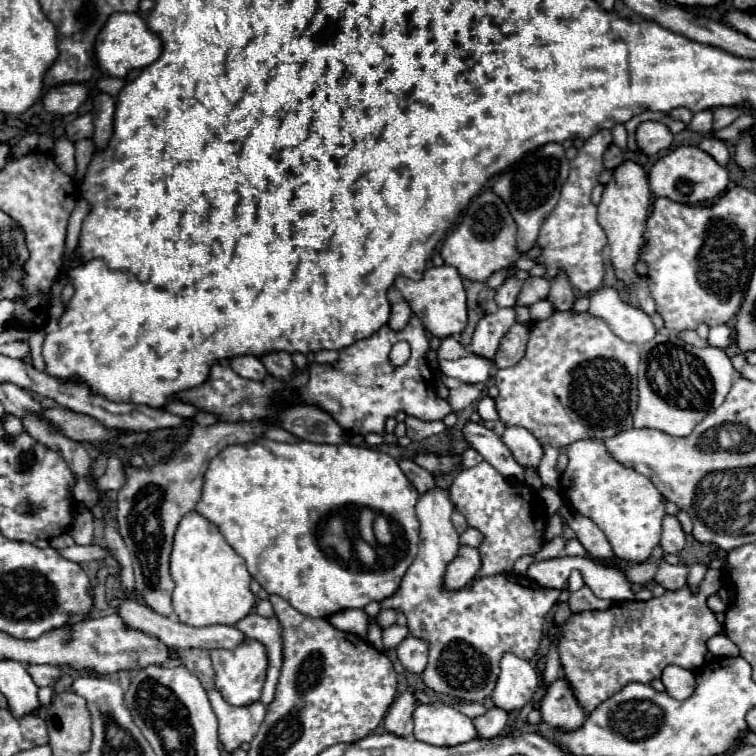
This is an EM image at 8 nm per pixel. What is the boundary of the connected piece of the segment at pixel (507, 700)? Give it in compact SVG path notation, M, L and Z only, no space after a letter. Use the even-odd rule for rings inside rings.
M506 653L500 661L500 677L498 677L498 687L494 689L492 693L492 701L496 707L508 711L508 713L514 713L514 711L520 711L524 705L528 705L534 697L534 693L538 691L540 687L540 679L538 679L538 673L536 669L512 655L512 653Z

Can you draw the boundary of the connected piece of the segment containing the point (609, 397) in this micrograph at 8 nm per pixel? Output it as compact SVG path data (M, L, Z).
M554 311L548 319L536 321L530 327L526 355L514 367L498 369L494 377L500 389L496 397L500 421L504 421L506 427L524 427L542 445L552 445L558 449L564 449L578 439L610 439L620 431L632 429L632 417L638 401L638 363L640 345L626 343L616 337L602 319L590 315L588 311Z

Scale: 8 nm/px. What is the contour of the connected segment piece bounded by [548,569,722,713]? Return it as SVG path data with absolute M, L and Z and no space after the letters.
M708 569L698 591L684 585L648 601L614 603L604 611L572 613L562 625L550 623L548 637L556 641L564 679L572 683L580 707L592 713L628 683L650 685L650 681L660 679L668 665L700 669L706 661L708 639L722 633L722 623L708 607L708 599L718 593L720 585L722 571Z

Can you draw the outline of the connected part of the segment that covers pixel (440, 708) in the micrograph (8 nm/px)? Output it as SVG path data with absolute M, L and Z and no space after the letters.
M416 703L414 711L414 737L418 741L452 747L458 743L472 741L476 737L476 729L472 719L456 711L446 703Z

